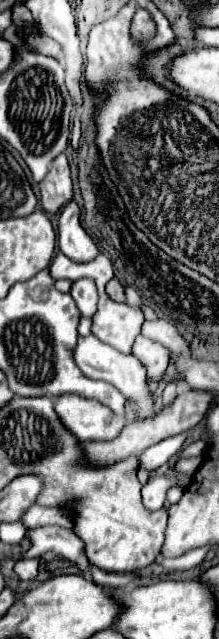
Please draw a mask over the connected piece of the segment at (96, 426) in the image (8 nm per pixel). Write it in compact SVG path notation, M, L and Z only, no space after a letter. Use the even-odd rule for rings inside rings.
M78 395L58 397L56 413L80 441L114 439L126 425L126 417L114 415L114 411L110 411L96 399L86 399Z

